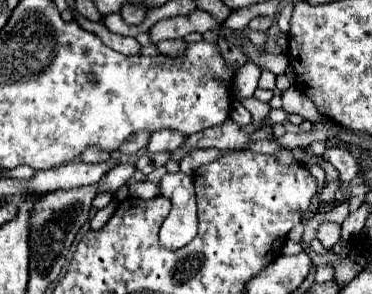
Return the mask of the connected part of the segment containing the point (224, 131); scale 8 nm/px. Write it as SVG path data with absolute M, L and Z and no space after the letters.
M227 119L225 123L217 127L209 127L205 131L199 131L197 135L189 135L185 141L185 147L171 153L171 159L181 161L183 155L189 153L191 149L217 147L225 151L237 151L237 149L247 149L251 143L253 143L251 135L241 125L237 125L233 119Z

